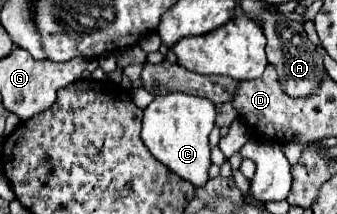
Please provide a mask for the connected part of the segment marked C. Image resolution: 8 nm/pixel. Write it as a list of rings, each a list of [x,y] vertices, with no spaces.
[[[166,94],[156,96],[144,110],[142,124],[142,142],[154,154],[158,162],[162,162],[172,174],[190,182],[192,186],[204,186],[210,176],[210,144],[208,134],[214,128],[214,104],[206,102],[206,98],[188,96],[188,94]]]

